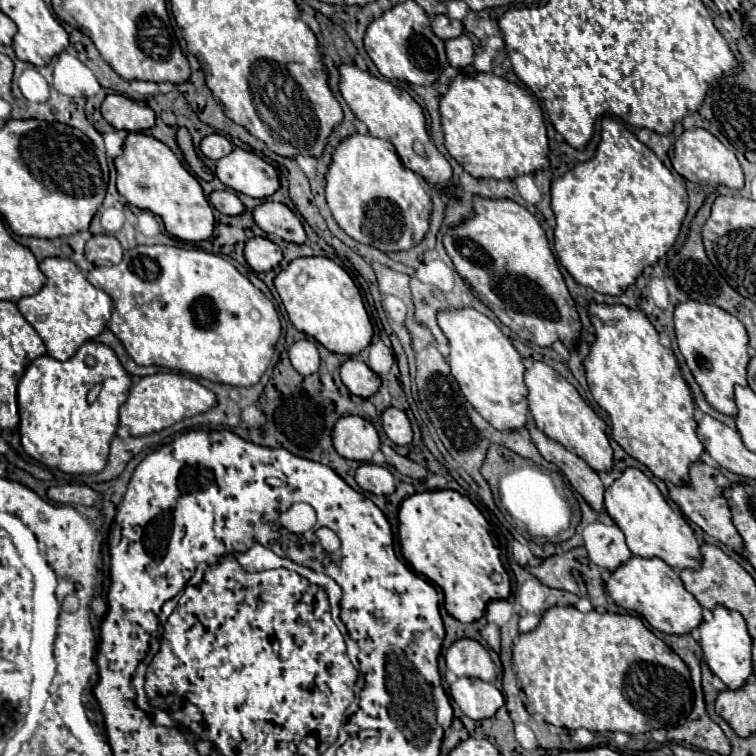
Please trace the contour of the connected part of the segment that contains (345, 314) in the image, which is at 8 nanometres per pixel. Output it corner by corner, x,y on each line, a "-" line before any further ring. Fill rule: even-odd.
296,258
274,278
274,284
296,330
316,338
330,352
356,356
370,344
374,332
360,290
348,272
330,258

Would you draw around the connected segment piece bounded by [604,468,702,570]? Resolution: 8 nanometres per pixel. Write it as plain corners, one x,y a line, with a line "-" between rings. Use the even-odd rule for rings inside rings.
626,468
622,476
606,488
604,494
604,508
610,518
618,524
618,528
626,536
626,544
634,556
640,558
662,558
668,566
684,570
696,570
702,564
702,552
694,538
694,530
686,522
684,514
674,510
664,496
660,494
658,486
638,468

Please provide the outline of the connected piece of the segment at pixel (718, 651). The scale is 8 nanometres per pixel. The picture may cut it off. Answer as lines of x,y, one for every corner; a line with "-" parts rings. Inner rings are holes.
716,606
712,610
714,618
710,622
700,624
700,646
704,650
704,660
710,670
730,688
738,690
752,676
752,636
748,634
748,626
744,624
744,616
740,612
728,610
724,606

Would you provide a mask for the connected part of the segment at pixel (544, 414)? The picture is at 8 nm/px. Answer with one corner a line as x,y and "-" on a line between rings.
544,362
528,364
524,382
528,386
528,404
536,426
550,440
556,440
566,450
580,456
592,470
610,472
614,466
614,452
606,436
606,422
582,400
578,390

